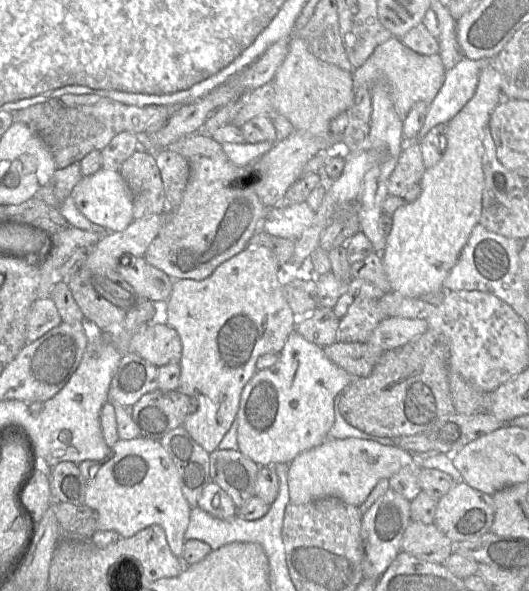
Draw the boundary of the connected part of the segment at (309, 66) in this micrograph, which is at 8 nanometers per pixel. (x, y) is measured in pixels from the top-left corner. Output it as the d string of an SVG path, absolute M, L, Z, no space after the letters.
M291 36L288 53L273 78L274 111L285 116L298 131L328 135L331 121L346 112L354 103L352 72L314 56L304 40Z

